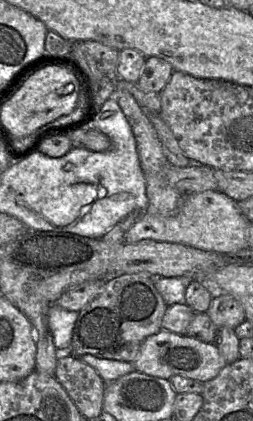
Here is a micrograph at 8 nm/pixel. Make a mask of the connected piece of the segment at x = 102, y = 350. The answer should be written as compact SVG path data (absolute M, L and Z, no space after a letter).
M148 273L124 274L106 281L101 292L79 311L71 338L72 356L90 354L131 363L143 341L162 330L167 307L156 289L155 278Z

